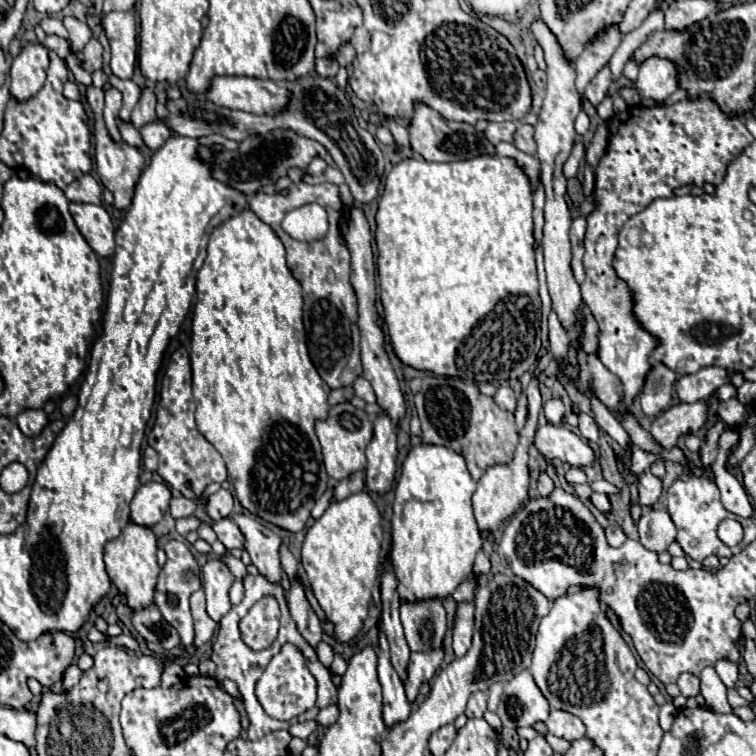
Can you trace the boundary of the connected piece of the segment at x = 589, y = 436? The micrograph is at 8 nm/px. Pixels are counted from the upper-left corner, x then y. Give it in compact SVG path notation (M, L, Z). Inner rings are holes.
M579 413L579 431L581 431L581 437L587 439L589 443L599 441L599 427L593 421L593 417L587 413Z

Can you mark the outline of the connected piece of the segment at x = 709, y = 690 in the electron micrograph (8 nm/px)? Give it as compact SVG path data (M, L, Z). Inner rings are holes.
M705 667L701 671L701 695L705 697L705 703L715 713L731 713L733 707L727 701L727 687L719 679L717 671L713 667Z

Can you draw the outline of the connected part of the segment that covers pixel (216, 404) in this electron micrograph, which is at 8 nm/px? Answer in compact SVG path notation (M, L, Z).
M243 209L239 215L229 217L219 227L213 229L213 233L209 237L209 245L207 245L207 259L205 259L203 267L199 269L199 273L197 273L197 301L195 301L195 309L193 309L192 313L189 356L192 373L192 393L193 397L195 397L195 403L197 403L195 422L197 429L205 435L205 439L225 459L225 465L227 465L227 471L229 471L227 479L233 485L235 495L241 501L241 505L247 511L251 511L257 517L261 517L263 521L269 521L269 523L273 523L273 525L277 525L281 529L293 531L293 533L301 531L305 527L313 503L323 495L325 485L327 485L327 473L325 473L325 467L323 467L323 457L321 457L321 445L317 441L313 423L315 423L315 419L325 419L327 417L329 403L327 403L325 383L319 377L317 369L313 367L309 351L307 351L306 331L303 329L303 321L301 321L301 305L303 305L301 287L299 287L299 281L291 275L291 269L287 267L285 247L283 247L281 239L251 209Z

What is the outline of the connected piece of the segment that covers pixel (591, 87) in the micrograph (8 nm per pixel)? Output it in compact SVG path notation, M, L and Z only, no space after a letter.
M607 65L607 67L599 69L599 73L595 75L595 79L591 79L591 83L589 83L587 89L585 89L585 97L597 107L597 105L601 103L601 99L607 95L611 83L613 83L613 79L611 79L611 69L609 69L609 65Z

